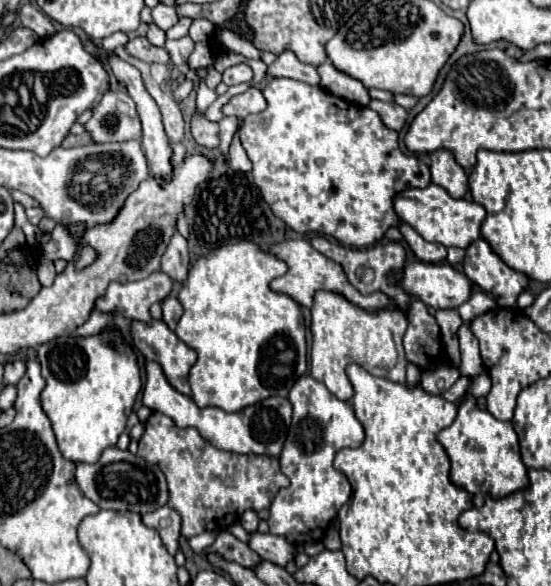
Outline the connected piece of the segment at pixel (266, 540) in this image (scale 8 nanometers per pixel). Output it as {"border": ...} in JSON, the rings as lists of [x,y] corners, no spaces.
{"border":[[[252,532],[248,546],[262,558],[262,560],[270,560],[278,566],[286,566],[290,560],[294,560],[296,548],[292,544],[288,544],[286,538],[276,536],[276,534],[262,534],[262,532]]]}

